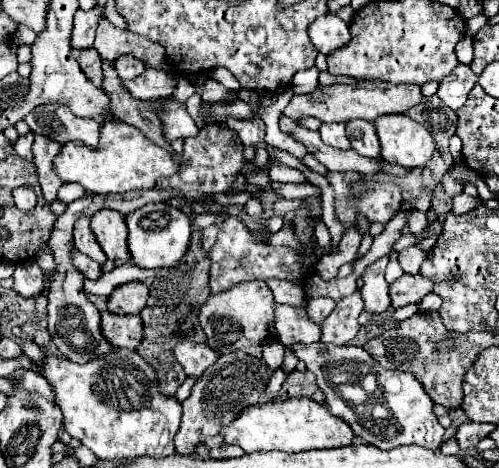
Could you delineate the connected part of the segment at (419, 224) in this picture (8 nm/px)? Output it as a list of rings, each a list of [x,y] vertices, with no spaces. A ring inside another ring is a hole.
[[[421,211],[411,213],[411,217],[407,221],[407,227],[411,229],[411,233],[423,233],[427,229],[427,215],[421,213]]]

